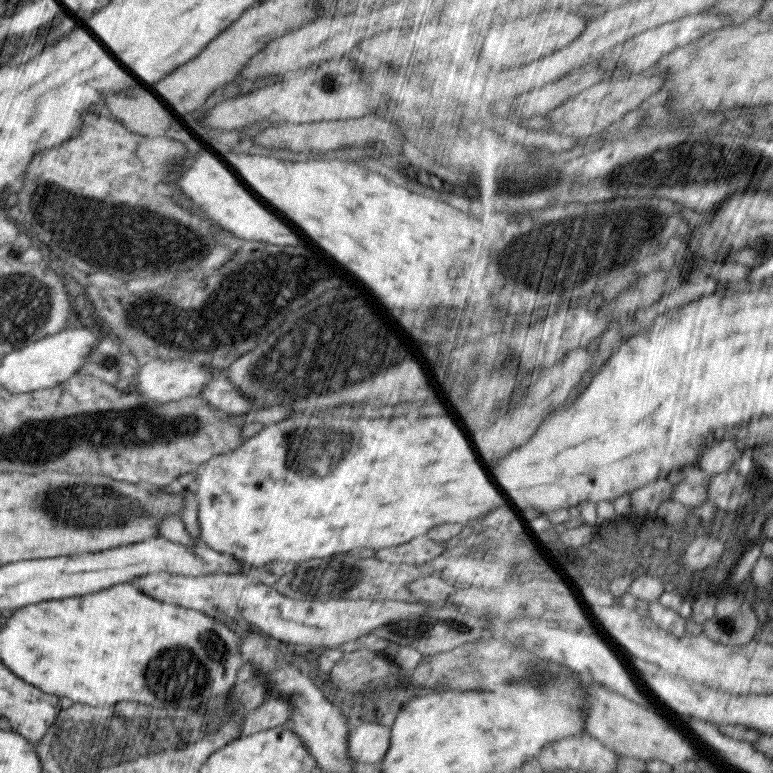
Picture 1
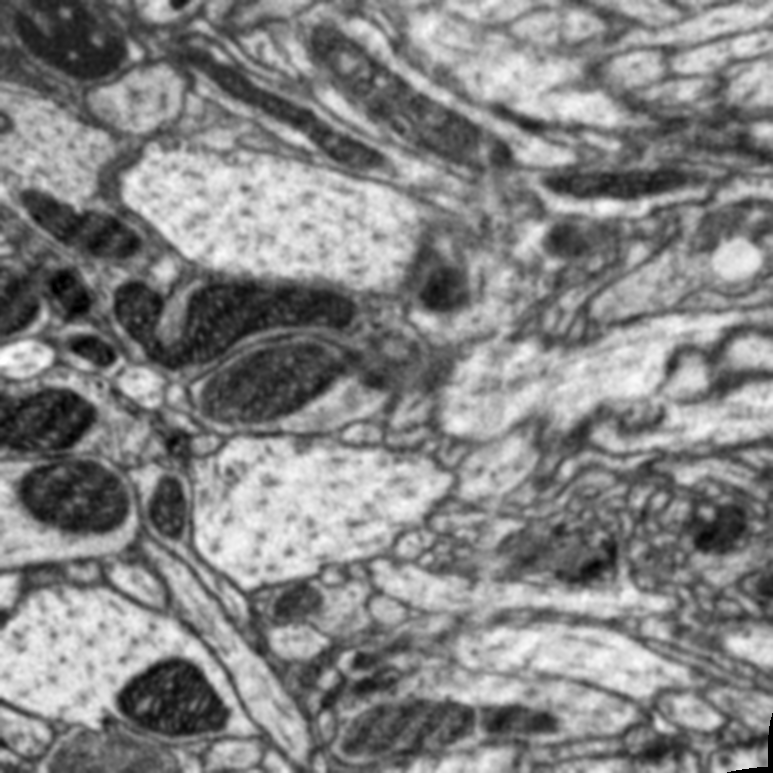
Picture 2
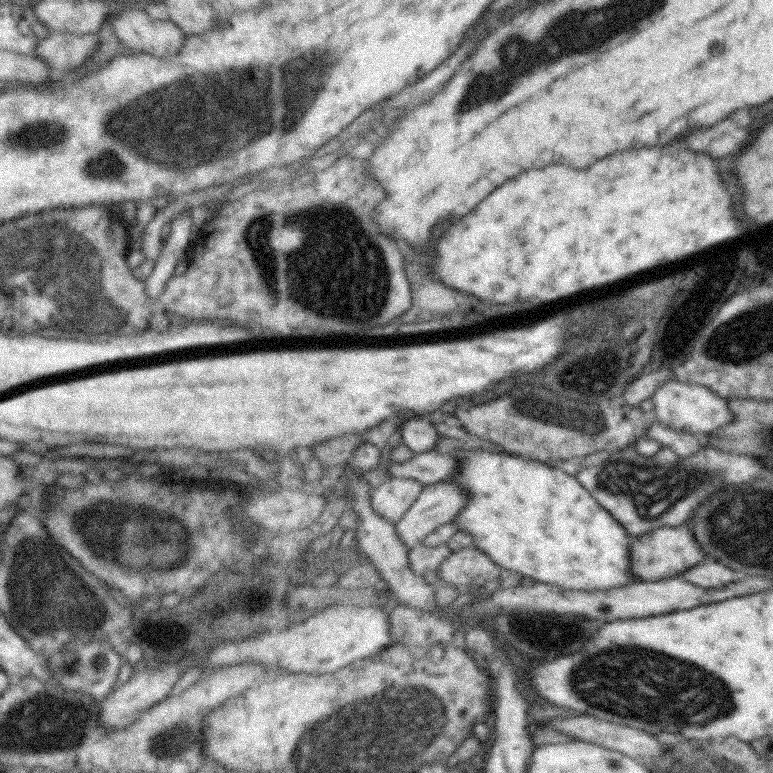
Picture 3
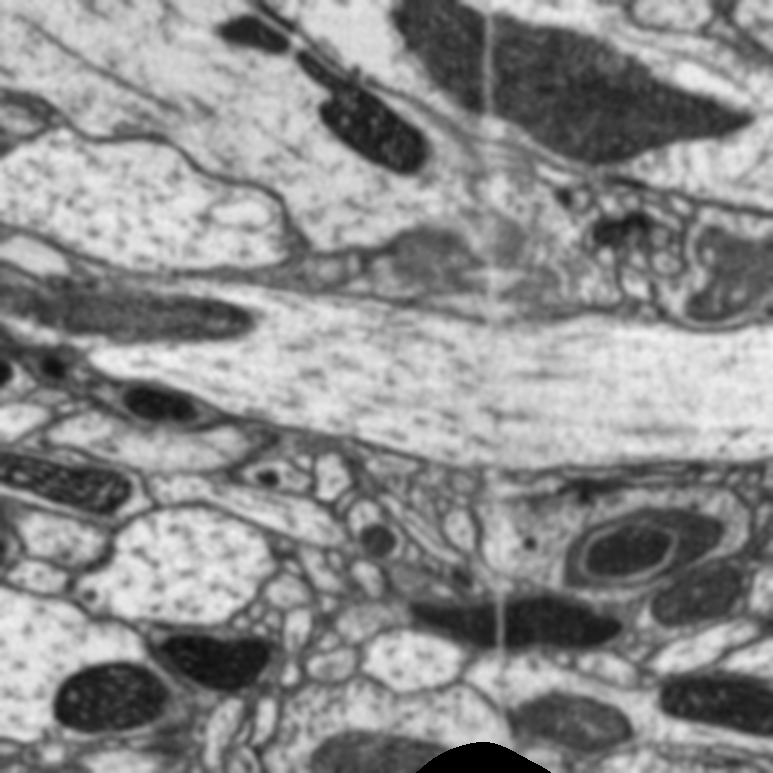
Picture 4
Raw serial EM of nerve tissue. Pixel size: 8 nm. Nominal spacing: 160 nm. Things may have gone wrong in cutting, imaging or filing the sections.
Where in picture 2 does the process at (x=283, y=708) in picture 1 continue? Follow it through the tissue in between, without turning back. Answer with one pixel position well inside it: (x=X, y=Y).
(x=226, y=755)

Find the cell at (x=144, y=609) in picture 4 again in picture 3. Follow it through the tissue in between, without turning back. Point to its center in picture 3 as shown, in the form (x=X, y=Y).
(x=531, y=518)

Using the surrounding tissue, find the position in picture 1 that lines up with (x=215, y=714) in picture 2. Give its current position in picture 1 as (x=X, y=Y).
(x=210, y=689)

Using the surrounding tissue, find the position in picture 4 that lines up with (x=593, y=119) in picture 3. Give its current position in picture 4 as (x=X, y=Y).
(x=190, y=114)

